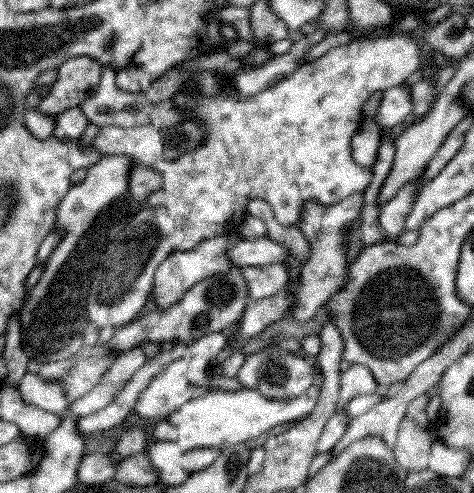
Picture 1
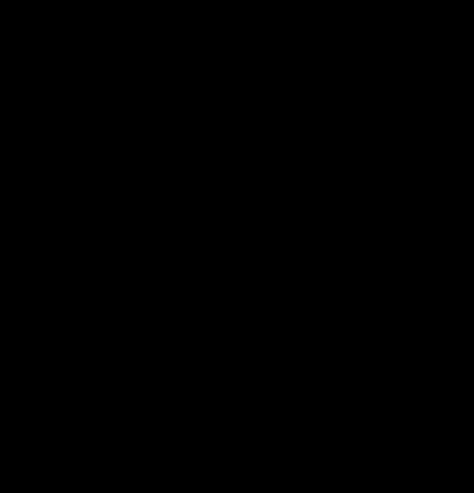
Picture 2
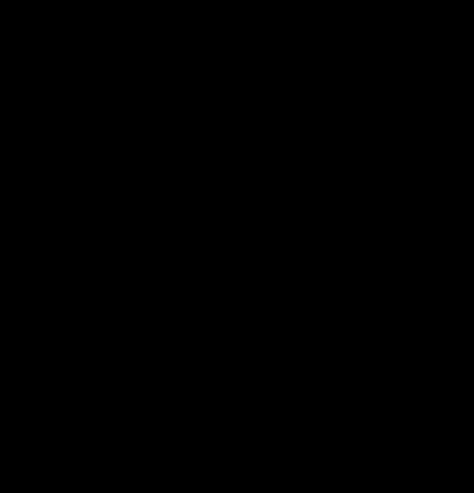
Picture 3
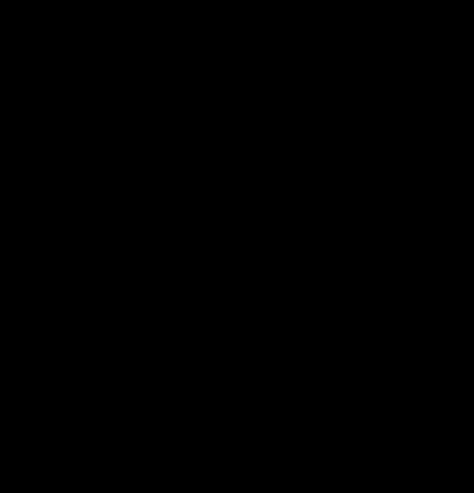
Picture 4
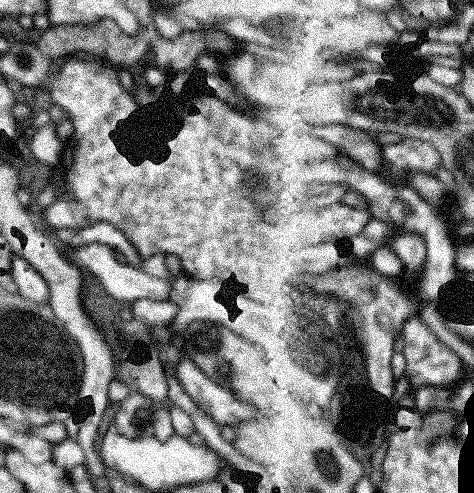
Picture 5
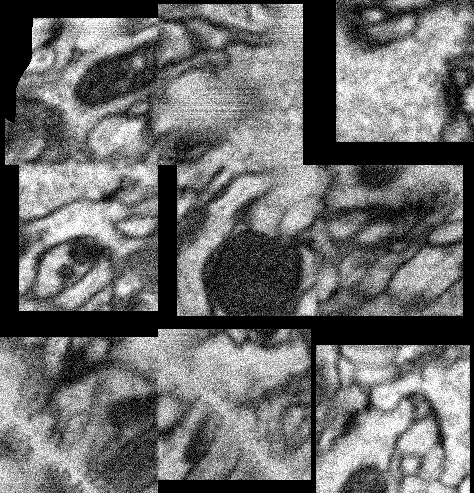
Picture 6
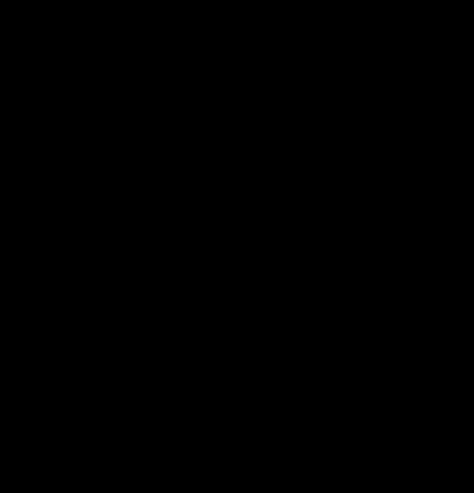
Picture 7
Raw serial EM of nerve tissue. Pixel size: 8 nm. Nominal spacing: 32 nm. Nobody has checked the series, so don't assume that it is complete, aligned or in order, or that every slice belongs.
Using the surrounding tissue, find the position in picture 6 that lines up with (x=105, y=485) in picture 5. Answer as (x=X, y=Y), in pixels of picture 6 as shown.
(x=304, y=400)

